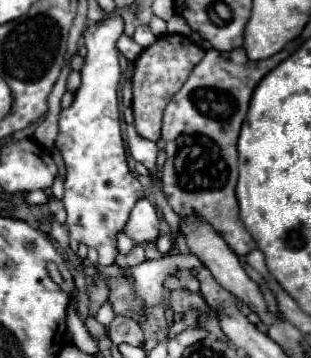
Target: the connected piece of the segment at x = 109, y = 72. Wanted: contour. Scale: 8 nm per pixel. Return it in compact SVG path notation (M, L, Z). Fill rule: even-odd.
M107 16L87 26L83 36L87 54L81 70L81 86L69 108L61 110L55 148L67 166L63 204L67 210L67 228L71 240L93 246L99 252L99 264L111 266L117 256L115 234L123 230L131 208L143 196L139 180L129 172L125 146L119 128L117 86L121 78L117 40L123 34L123 16Z

